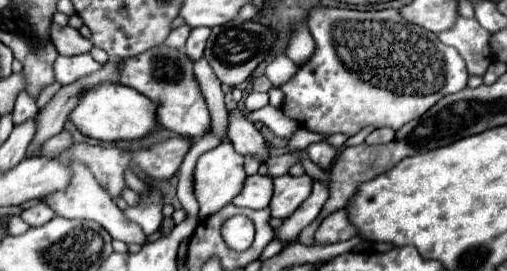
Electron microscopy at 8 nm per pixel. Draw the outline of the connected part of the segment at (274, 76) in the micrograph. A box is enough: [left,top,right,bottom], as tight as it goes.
[266,55,298,87]

